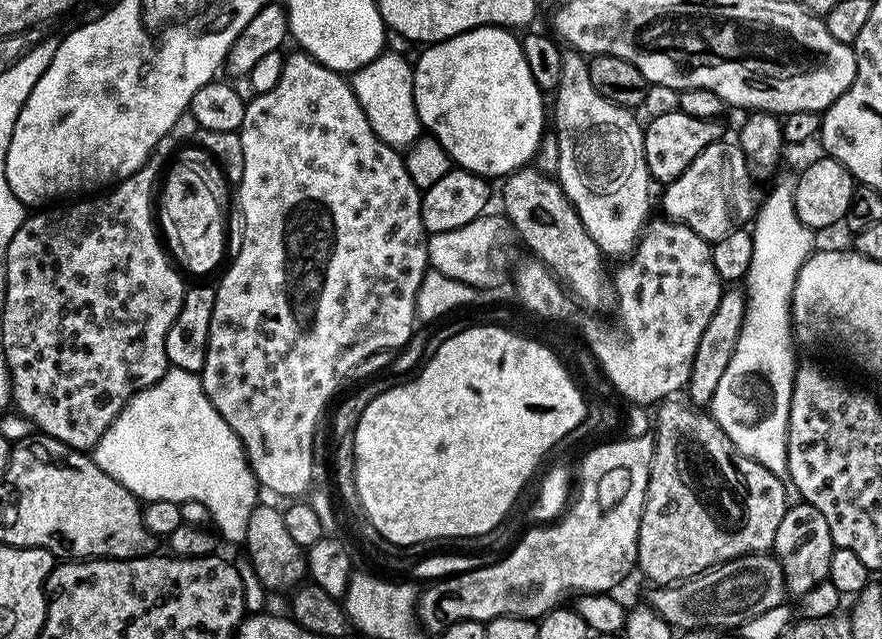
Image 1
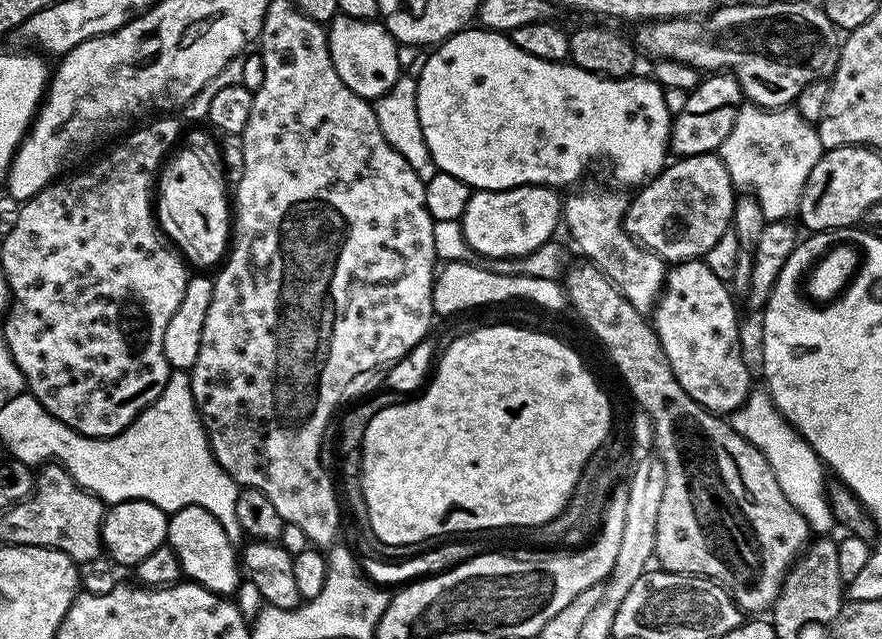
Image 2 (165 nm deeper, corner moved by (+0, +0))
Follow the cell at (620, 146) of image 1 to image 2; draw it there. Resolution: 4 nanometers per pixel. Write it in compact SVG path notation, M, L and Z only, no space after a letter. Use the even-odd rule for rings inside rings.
M615 187L584 188L563 201L563 227L568 227L576 248L587 263L593 264L619 292L634 310L648 314L656 307L656 299L664 288L666 261L658 254L640 247L624 228L624 215L628 209L629 197L623 196Z

